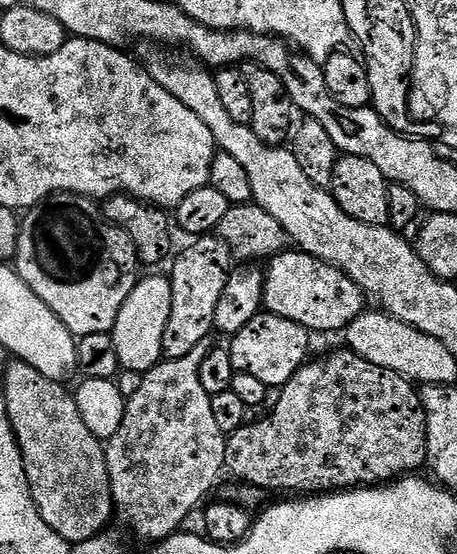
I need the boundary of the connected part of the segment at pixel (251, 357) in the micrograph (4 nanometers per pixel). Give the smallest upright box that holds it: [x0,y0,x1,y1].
[227,312,310,388]

